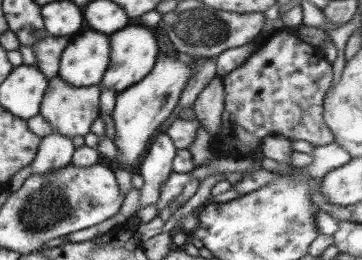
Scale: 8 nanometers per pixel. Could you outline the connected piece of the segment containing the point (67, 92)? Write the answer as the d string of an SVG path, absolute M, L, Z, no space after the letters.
M57 75L47 80L47 88L40 102L38 114L48 121L54 133L70 139L74 136L84 136L89 133L90 125L99 117L99 113L98 85L77 88L68 85Z

